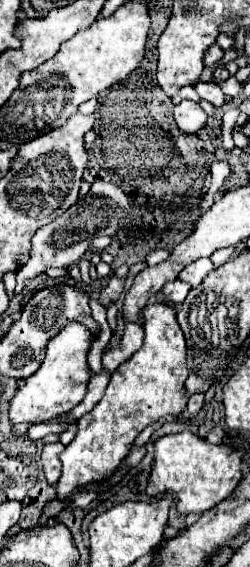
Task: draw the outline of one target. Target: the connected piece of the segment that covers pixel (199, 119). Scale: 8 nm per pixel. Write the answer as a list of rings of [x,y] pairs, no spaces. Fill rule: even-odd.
[[[180,101],[174,105],[174,121],[180,131],[184,133],[196,133],[206,125],[208,115],[202,111],[202,107],[196,101]]]

